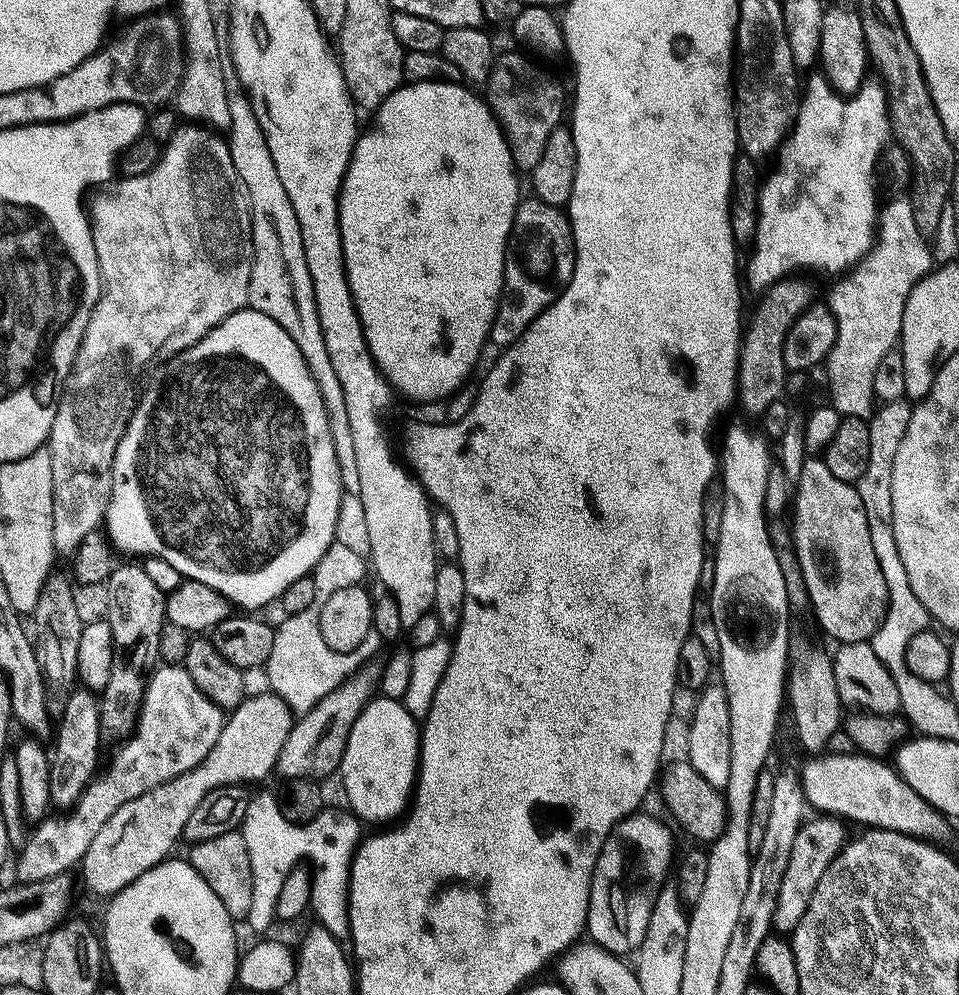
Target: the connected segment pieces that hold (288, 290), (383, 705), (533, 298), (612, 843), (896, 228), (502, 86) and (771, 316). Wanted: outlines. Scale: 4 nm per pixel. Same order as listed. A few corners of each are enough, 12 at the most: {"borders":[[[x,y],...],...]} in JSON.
{"borders":[[[239,86],[227,137],[252,208],[253,312],[324,399],[344,483],[336,543],[372,551],[346,394],[326,351],[298,214]],[[374,698],[338,773],[347,807],[388,826],[407,813],[421,731],[399,700]],[[517,210],[491,347],[514,346],[568,287],[572,221]],[[637,814],[610,834],[592,879],[587,935],[639,953],[676,844]],[[911,199],[879,213],[876,247],[830,311],[831,407],[871,421],[875,371],[934,270]],[[521,51],[502,53],[486,99],[517,171],[532,173],[566,92]],[[767,293],[740,350],[738,400],[764,416],[789,375],[786,338],[812,296]]]}

